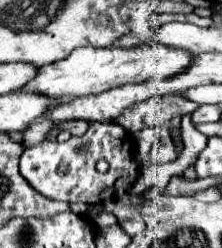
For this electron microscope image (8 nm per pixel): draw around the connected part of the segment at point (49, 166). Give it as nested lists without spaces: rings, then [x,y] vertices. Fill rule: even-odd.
[[[95,121],[83,137],[71,137],[65,143],[59,143],[57,139],[47,139],[35,147],[25,149],[21,157],[21,175],[33,189],[49,199],[85,205],[103,203],[105,191],[113,189],[121,177],[131,179],[131,183],[137,179],[139,165],[135,159],[135,149],[131,147],[131,141],[123,139],[123,127]],[[99,159],[105,159],[111,165],[105,175],[95,171],[95,163]]]

